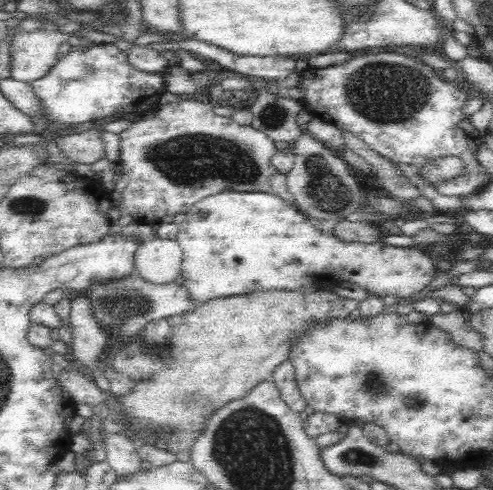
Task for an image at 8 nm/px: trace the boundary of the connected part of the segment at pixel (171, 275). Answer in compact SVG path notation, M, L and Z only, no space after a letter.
M145 239L133 254L135 275L151 284L167 284L180 276L183 251L176 240Z

